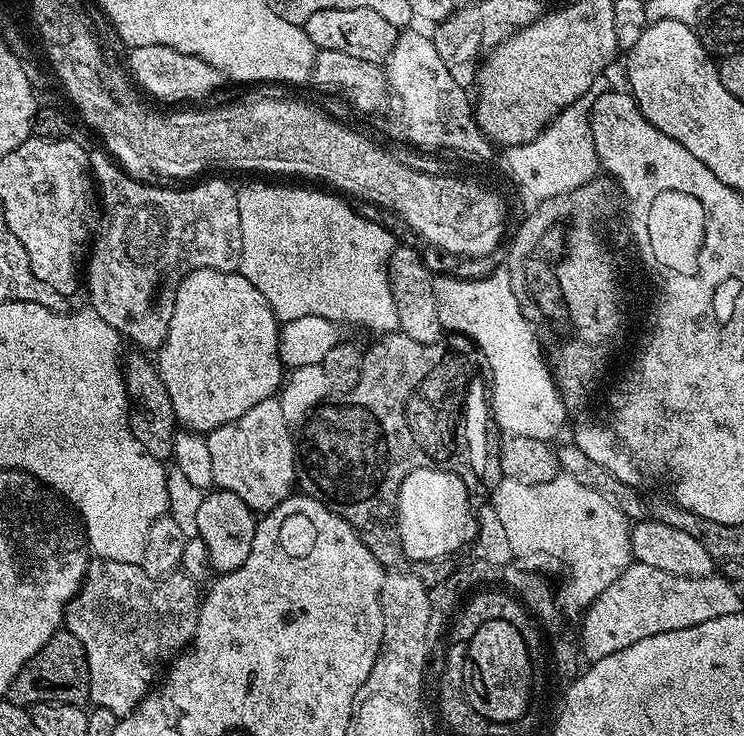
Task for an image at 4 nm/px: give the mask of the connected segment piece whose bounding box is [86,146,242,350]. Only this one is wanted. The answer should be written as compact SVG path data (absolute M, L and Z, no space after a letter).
M97 146L88 152L88 167L98 185L98 204L104 207L104 213L100 216L100 233L95 233L94 243L90 248L90 255L86 260L86 292L90 299L90 307L102 317L114 330L120 333L125 341L133 340L135 347L140 350L159 349L164 343L170 318L174 310L176 301L176 286L195 268L220 268L223 272L234 272L240 267L240 251L242 250L242 230L240 229L240 219L238 218L238 198L237 189L231 188L224 180L208 180L205 184L196 184L193 188L155 188L152 184L143 184L140 180L135 180L132 176L127 176L116 164L117 161L103 147Z

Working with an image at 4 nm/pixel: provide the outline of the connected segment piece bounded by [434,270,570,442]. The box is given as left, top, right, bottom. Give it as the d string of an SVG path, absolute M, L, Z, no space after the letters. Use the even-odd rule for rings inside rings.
M497 270L484 280L457 280L452 274L437 275L434 279L434 298L441 325L449 333L473 340L484 355L490 373L490 416L495 427L497 424L501 433L510 436L526 434L526 438L555 441L555 436L563 430L564 419L570 412L561 397L560 389L556 387L554 373L542 355L540 341L536 339L536 329L522 314L518 298L514 298L507 271Z

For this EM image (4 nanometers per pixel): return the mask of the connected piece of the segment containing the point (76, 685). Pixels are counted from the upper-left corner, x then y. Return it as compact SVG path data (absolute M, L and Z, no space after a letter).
M61 630L52 635L50 642L46 642L46 646L42 646L42 650L38 650L38 654L34 654L34 658L22 666L22 670L18 670L14 682L10 682L6 700L9 704L27 709L31 709L33 704L84 706L89 703L89 694L90 670L86 662L86 650L82 650L82 642L78 642L74 634Z

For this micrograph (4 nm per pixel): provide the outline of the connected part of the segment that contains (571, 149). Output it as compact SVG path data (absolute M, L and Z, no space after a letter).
M601 78L590 86L582 98L578 98L570 106L561 110L534 138L525 144L508 146L503 149L504 164L510 175L516 179L516 184L532 199L539 202L546 198L554 198L558 194L573 192L584 184L597 179L601 171L600 159L594 148L592 133L592 107L597 96L610 90L607 79Z

